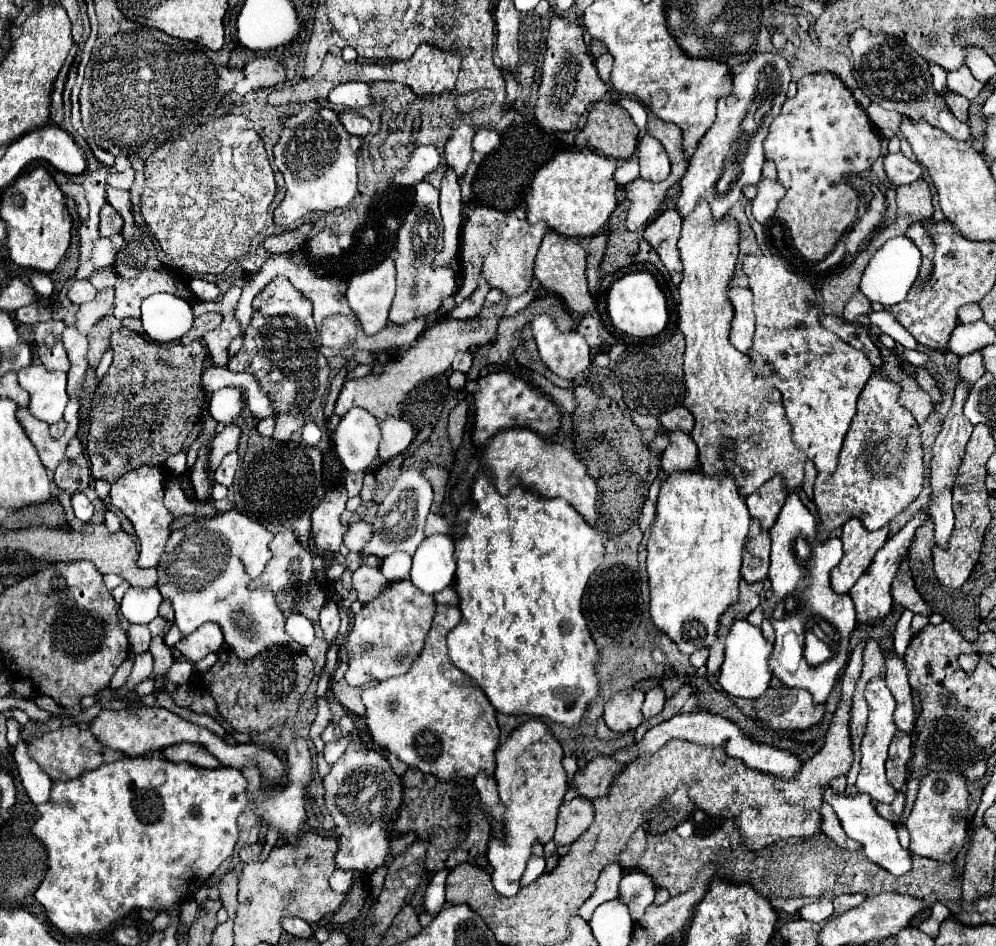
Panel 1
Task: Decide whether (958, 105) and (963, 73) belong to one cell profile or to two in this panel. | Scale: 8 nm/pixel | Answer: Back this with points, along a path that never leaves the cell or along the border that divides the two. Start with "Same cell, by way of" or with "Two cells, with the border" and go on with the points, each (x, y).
Two cells, with the border (948, 92), (953, 92), (962, 95), (963, 97), (966, 97), (968, 100), (970, 100)

